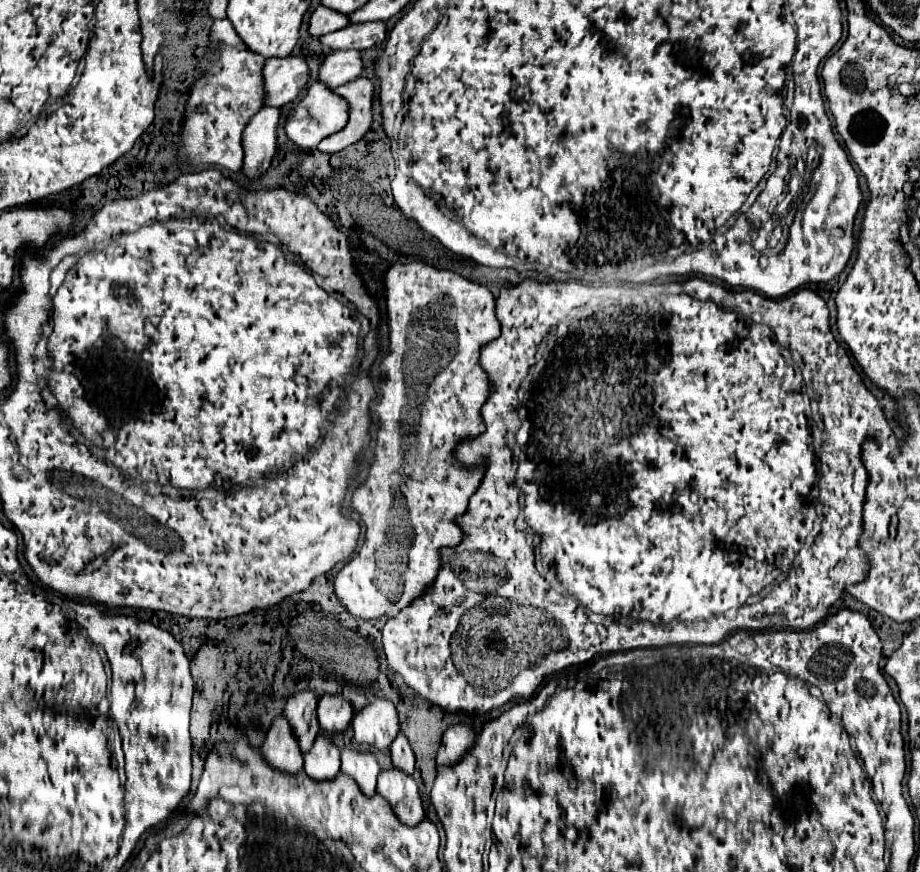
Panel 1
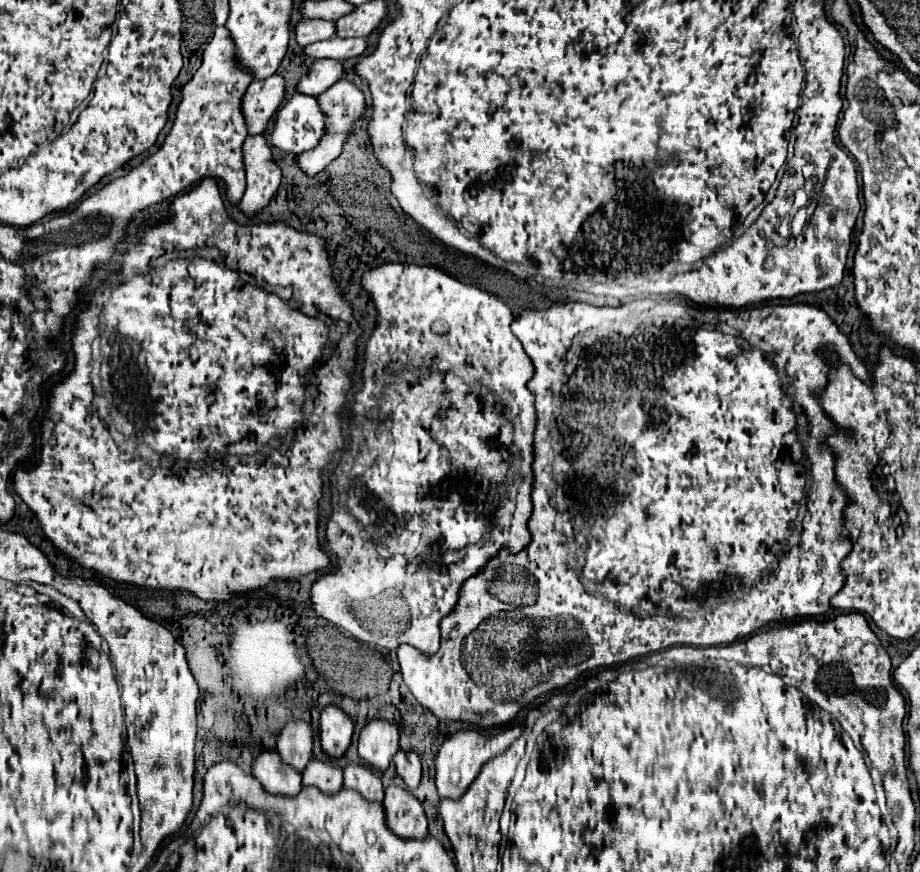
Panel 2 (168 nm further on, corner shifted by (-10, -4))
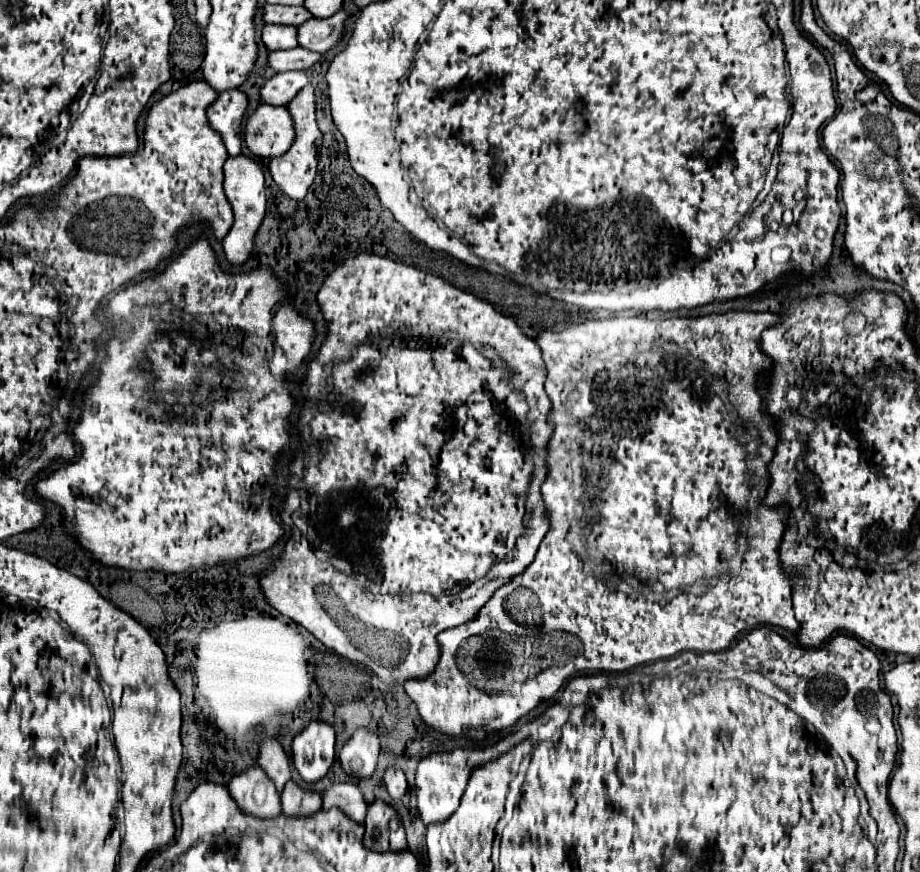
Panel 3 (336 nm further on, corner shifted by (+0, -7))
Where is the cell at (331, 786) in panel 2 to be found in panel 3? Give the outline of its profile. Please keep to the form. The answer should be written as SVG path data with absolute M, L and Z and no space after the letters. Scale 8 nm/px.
M287 782L281 792L281 814L285 816L311 816L321 810L321 794L307 792L295 782Z

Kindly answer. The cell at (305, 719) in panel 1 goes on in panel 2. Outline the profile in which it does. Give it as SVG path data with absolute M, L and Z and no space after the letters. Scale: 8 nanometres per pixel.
M289 721L277 737L277 749L285 763L303 771L313 757L315 729L309 721Z

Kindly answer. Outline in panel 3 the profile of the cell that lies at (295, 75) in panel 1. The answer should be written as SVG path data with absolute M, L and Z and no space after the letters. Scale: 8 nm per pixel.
M241 90L219 92L217 100L209 104L209 126L221 136L227 154L237 156L241 152L241 120L247 110L247 96Z

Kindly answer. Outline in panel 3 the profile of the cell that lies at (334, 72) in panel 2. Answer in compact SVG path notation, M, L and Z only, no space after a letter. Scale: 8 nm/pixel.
M281 72L269 78L259 88L259 102L269 106L281 106L295 98L295 94L309 84L309 78L305 72Z

